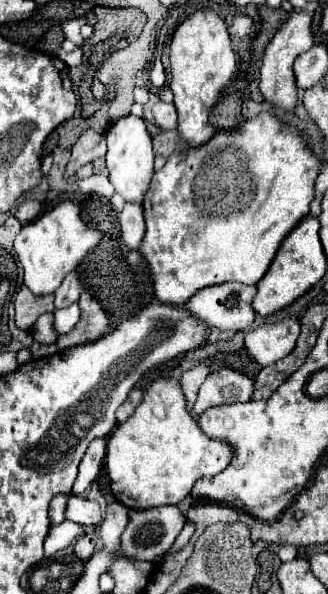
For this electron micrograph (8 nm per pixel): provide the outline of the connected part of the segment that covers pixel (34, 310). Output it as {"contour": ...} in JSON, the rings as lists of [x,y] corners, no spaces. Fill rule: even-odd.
{"contour":[[[26,286],[20,288],[18,296],[16,296],[16,326],[22,330],[30,330],[34,326],[34,322],[46,314],[46,312],[54,312],[54,296],[48,294],[46,298],[38,298],[34,294],[30,294],[30,290],[26,290]]]}

